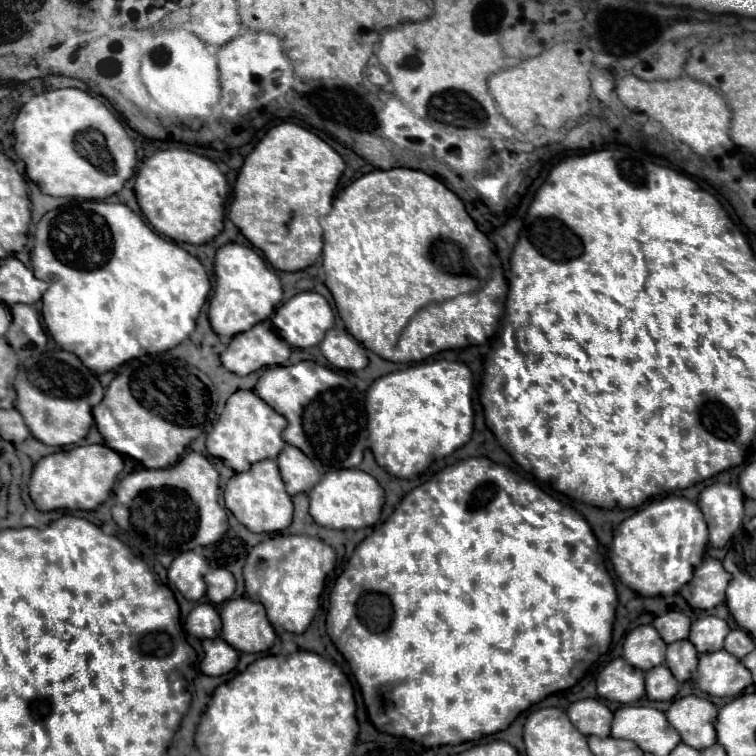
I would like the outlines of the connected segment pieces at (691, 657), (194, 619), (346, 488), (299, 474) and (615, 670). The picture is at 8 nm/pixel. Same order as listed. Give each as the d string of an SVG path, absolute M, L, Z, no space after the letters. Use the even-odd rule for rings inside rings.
M688 640L668 644L666 666L670 668L670 672L678 682L692 680L696 676L696 664L698 664L698 652Z
M204 602L204 604L198 604L186 618L184 622L188 634L192 634L194 638L218 638L220 636L220 616L218 612L214 610L212 604Z
M332 470L322 476L322 480L310 490L310 516L316 524L332 530L346 528L366 528L380 520L380 510L384 504L384 490L380 484L362 470Z
M284 446L276 462L290 496L308 492L320 480L320 472L312 464L312 460L302 450L296 450L296 446Z
M614 658L598 674L598 694L604 700L630 704L644 696L644 672L628 666L624 658Z

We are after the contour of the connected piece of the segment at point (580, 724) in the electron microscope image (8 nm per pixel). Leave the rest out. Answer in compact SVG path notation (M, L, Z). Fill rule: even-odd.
M586 698L586 700L578 700L572 702L566 710L572 726L584 734L596 734L600 738L610 736L610 726L612 726L612 712L608 710L608 706L604 706L600 700L594 698Z

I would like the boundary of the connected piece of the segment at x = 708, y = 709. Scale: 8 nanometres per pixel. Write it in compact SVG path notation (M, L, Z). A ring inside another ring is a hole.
M698 696L676 698L666 712L668 722L680 732L682 742L690 748L704 750L716 744L716 706Z

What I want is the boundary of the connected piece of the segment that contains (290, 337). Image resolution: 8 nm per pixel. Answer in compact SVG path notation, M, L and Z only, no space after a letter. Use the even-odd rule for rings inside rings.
M300 292L276 310L272 324L290 346L310 348L318 346L332 328L334 312L318 292Z

